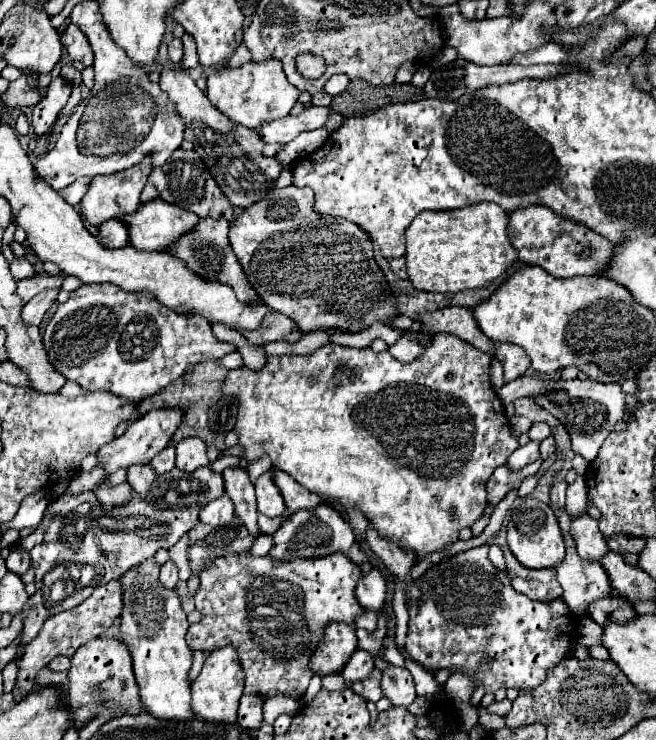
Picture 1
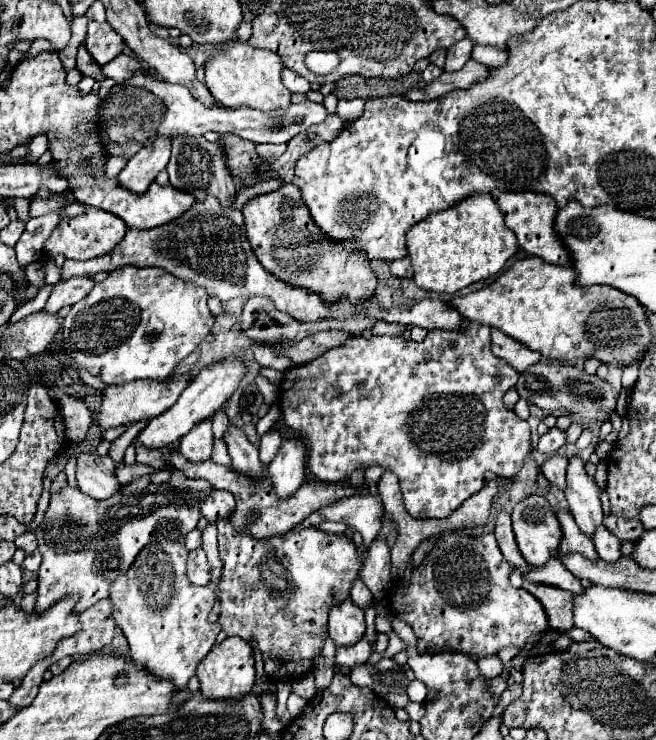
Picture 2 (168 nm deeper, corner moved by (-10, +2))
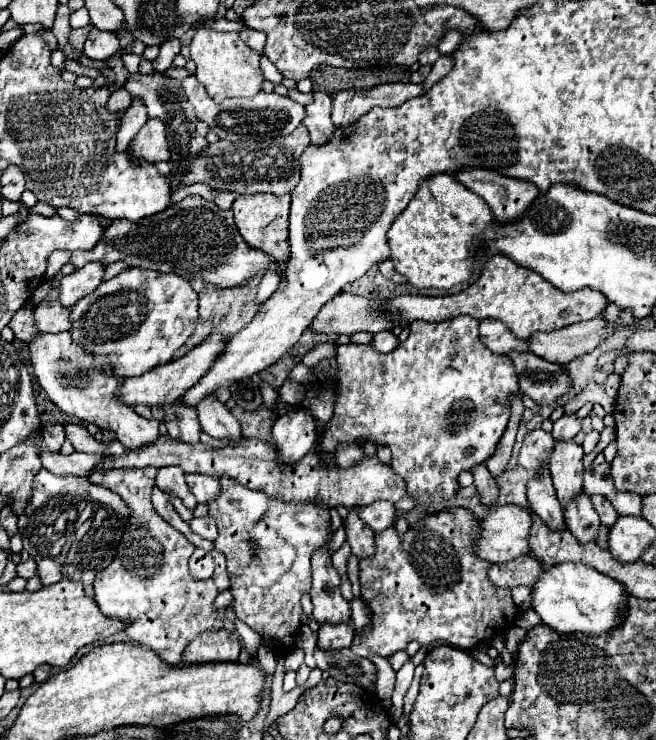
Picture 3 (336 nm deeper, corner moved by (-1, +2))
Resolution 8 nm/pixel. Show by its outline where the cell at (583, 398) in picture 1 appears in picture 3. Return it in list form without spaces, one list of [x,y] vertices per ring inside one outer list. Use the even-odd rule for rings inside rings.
[[[531,352],[509,354],[519,376],[519,394],[529,396],[539,406],[559,402],[571,390],[571,378],[561,364],[541,360]]]

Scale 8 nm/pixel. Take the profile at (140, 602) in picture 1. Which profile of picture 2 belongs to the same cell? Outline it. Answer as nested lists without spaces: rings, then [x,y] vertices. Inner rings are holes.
[[[184,538],[176,542],[154,540],[140,550],[132,568],[110,586],[112,616],[130,644],[132,660],[146,666],[154,676],[170,678],[180,690],[194,676],[196,666],[210,652],[222,630],[218,622],[208,622],[216,592],[212,586],[200,588],[188,580],[186,558]]]

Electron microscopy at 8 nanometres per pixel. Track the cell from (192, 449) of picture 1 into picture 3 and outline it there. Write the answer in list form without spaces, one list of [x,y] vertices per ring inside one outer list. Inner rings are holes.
[[[175,402],[169,404],[165,410],[165,428],[171,440],[181,440],[185,444],[197,444],[201,426],[197,412],[193,408],[185,408],[183,404]]]

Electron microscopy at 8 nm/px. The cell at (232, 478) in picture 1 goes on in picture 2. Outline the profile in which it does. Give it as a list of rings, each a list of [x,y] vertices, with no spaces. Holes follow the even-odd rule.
[[[230,424],[224,432],[224,442],[228,446],[228,454],[232,458],[232,468],[240,474],[248,474],[252,478],[260,478],[264,468],[258,458],[258,448],[246,438],[244,430]]]

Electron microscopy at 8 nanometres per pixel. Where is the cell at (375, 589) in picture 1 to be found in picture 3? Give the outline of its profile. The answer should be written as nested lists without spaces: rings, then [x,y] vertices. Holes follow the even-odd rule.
[[[357,510],[349,512],[345,530],[347,530],[347,542],[351,546],[353,556],[357,556],[359,560],[365,560],[375,554],[375,532],[359,520]]]

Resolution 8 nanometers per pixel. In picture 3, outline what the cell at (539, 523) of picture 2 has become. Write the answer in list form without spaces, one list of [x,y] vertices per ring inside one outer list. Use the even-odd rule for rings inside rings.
[[[505,504],[489,510],[481,520],[477,552],[489,562],[509,562],[529,554],[529,530],[533,512],[519,504]]]

